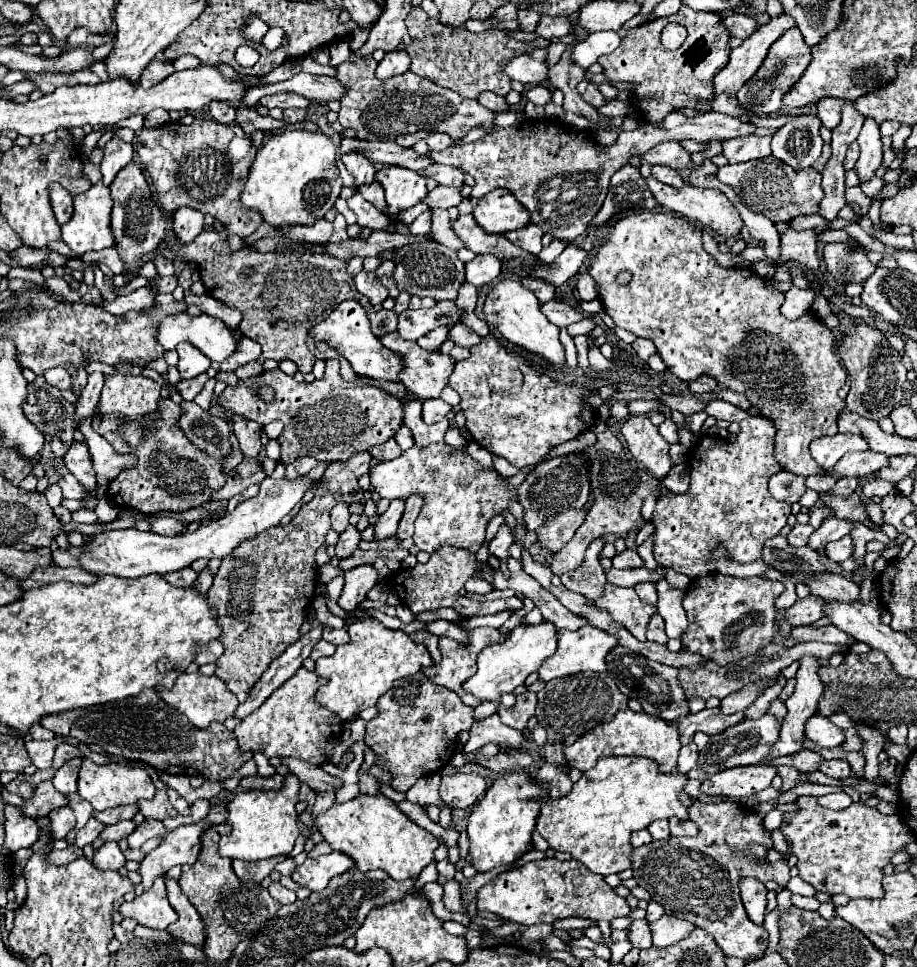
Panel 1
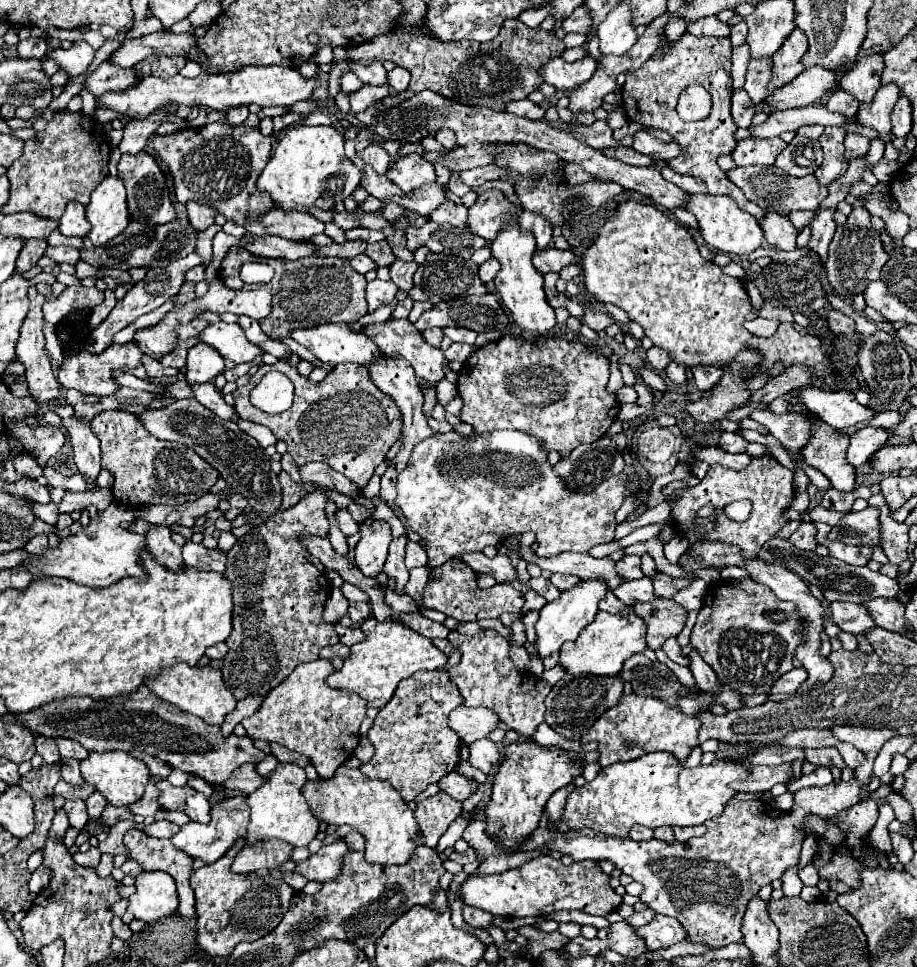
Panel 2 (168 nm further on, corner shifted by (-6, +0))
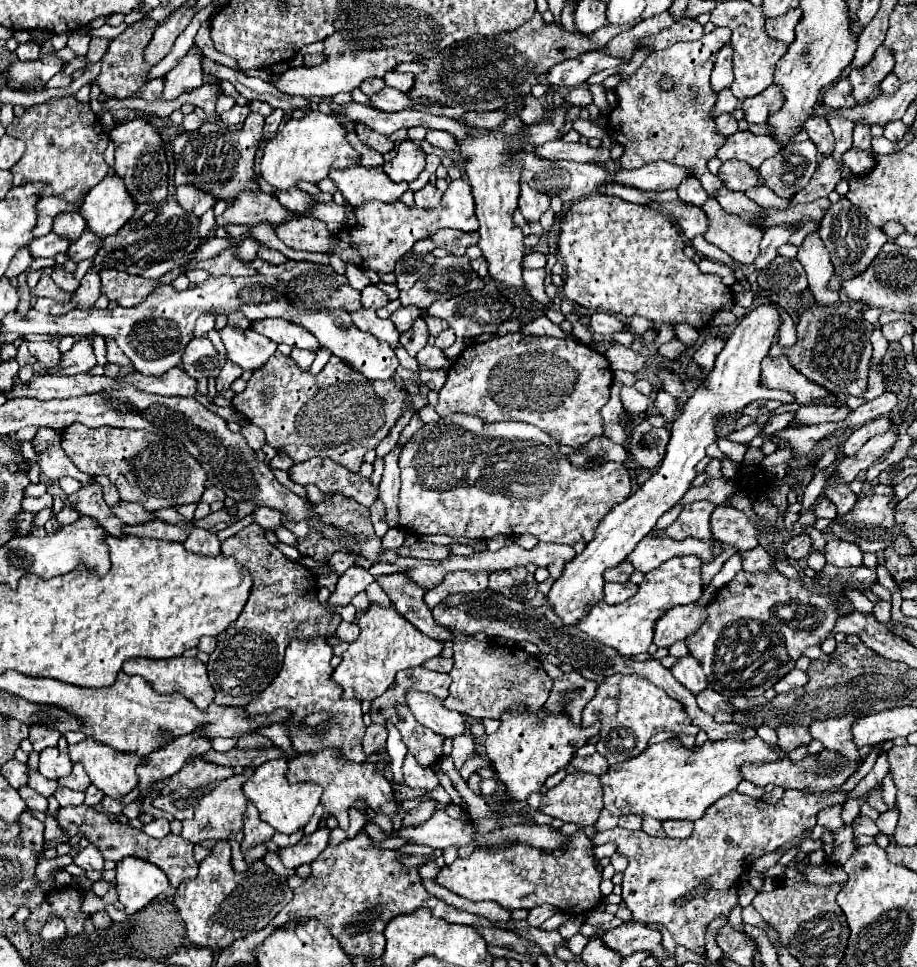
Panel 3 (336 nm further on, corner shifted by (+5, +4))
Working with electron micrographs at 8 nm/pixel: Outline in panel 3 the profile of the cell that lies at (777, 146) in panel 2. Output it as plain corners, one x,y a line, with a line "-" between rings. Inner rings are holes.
735,132
725,140
721,150
717,152
717,158
721,162
743,160
749,166
759,168
761,162
775,156
779,148
781,146
777,146
777,140
773,136
757,136
751,132

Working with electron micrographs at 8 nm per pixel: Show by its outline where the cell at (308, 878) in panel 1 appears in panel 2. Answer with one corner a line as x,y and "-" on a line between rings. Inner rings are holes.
336,840
336,842
328,844
328,846
322,846
308,860
296,864
294,872
296,874
302,874
308,880
330,882
340,872
344,850
346,850
346,842
344,840

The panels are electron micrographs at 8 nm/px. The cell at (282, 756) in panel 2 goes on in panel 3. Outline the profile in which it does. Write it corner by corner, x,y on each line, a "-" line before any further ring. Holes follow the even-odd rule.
245,734
239,738
237,742
239,748
269,748
269,746
275,746
269,738
265,736
259,736
259,734

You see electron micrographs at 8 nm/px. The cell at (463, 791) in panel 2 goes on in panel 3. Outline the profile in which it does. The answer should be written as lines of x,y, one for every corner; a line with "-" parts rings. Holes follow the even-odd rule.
407,754
405,762
403,762
403,780
409,788
421,788
431,792
435,786
439,786
439,778
437,772
433,768
425,768
421,764
417,764
417,760

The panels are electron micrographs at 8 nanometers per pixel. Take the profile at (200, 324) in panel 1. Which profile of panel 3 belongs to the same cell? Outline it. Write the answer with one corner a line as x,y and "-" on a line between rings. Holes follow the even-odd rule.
225,326
217,330
225,348
227,356
233,364
241,366
243,370
257,370
261,368
277,350
277,344
261,334
257,334
253,328
241,330
233,326

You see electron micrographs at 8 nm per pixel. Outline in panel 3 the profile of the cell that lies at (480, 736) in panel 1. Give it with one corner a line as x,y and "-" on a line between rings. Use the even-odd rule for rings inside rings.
409,692
407,694
407,706
411,708
413,716
419,724
431,728
433,732
453,738
465,732
465,720
455,710
445,708
443,700
433,694
423,692

